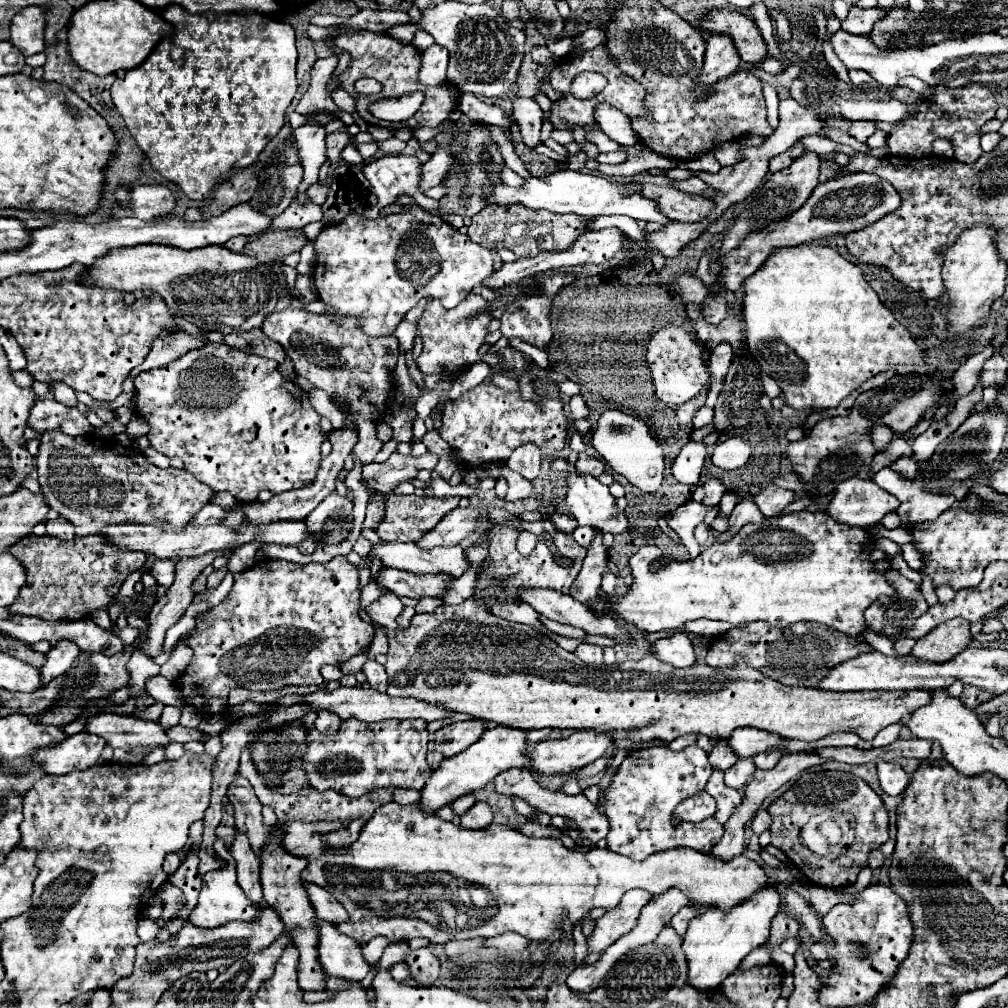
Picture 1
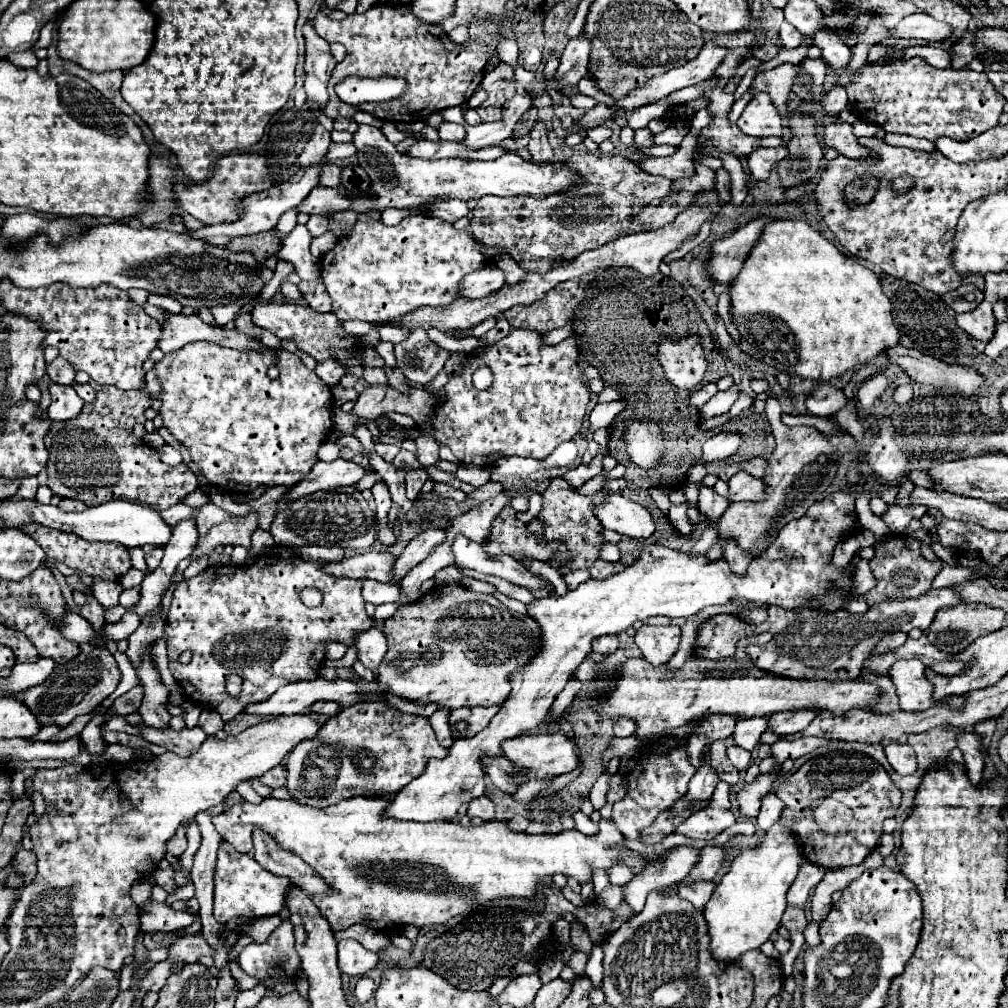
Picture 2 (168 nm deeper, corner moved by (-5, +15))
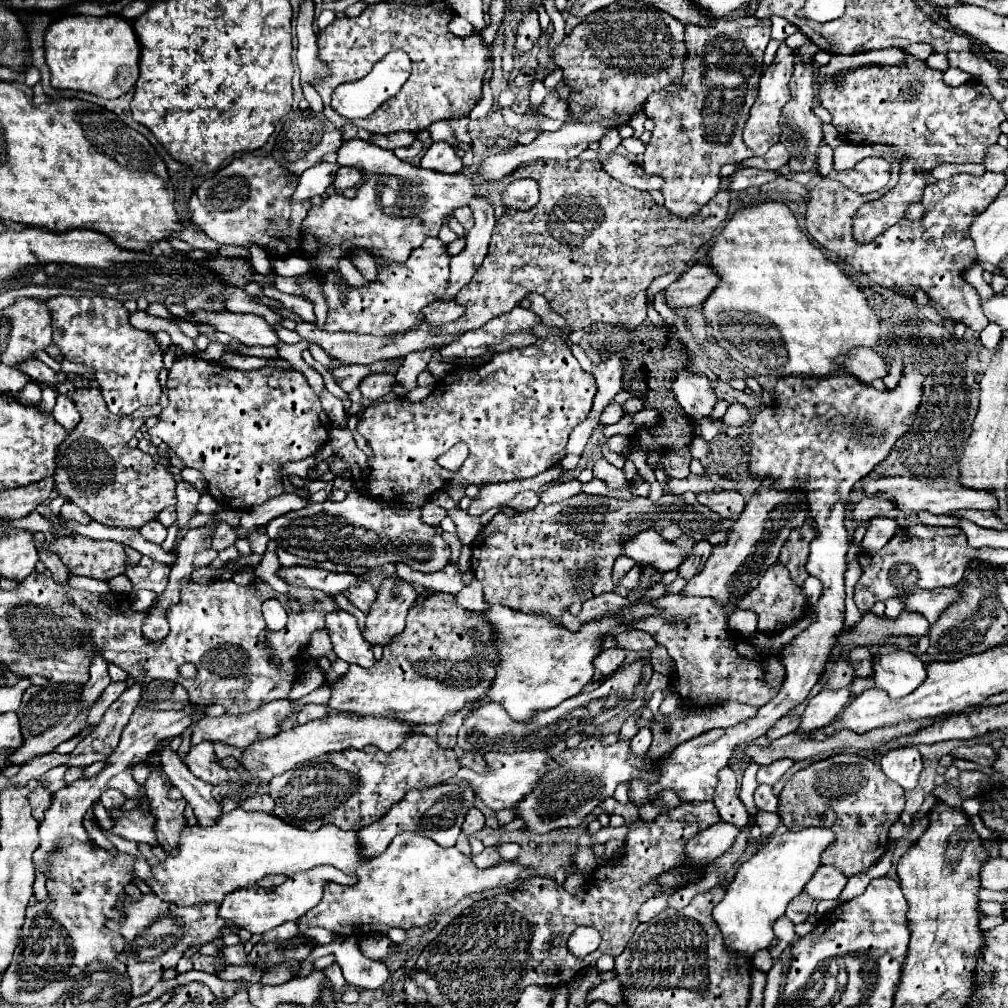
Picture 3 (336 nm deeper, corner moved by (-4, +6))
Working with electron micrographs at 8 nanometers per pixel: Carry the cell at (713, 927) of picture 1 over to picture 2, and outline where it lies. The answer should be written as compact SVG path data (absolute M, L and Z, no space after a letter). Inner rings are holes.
M775 823L755 849L743 851L731 863L731 869L717 883L715 893L705 905L705 919L711 935L711 951L719 961L735 961L749 949L759 949L781 923L787 907L787 891L803 863L801 845L795 833Z

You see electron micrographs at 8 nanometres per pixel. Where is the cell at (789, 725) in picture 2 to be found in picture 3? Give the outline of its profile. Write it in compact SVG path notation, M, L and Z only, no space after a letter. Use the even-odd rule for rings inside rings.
M850 688L822 690L808 702L808 708L800 716L800 732L810 734L816 728L828 726L848 702L850 702Z

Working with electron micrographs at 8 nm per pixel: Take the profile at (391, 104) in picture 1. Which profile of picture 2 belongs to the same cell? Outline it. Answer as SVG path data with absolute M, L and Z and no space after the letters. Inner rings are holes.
M345 77L335 87L337 97L347 105L361 105L361 103L381 103L397 99L405 93L407 83L399 77Z

